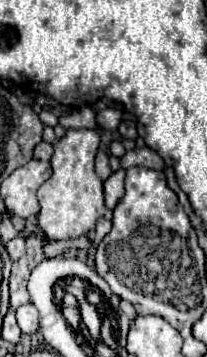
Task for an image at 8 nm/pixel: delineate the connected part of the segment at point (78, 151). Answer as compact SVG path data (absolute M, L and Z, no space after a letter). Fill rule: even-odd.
M68 129L66 135L54 143L54 155L50 159L54 173L38 189L38 225L50 241L86 235L96 227L98 217L112 217L112 211L104 207L102 181L94 173L94 157L98 147L100 135L94 129Z

